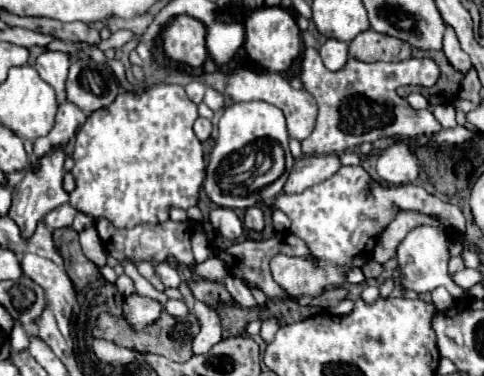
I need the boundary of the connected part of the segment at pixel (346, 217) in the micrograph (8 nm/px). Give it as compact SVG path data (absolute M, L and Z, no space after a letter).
M342 166L338 174L324 180L322 184L310 186L300 194L280 194L276 198L276 208L282 210L290 220L290 230L298 234L310 248L312 256L318 258L318 264L310 264L304 258L290 256L274 256L270 262L274 280L292 296L318 296L326 286L342 284L346 280L346 272L352 268L364 266L372 260L372 250L376 246L378 234L394 220L396 210L416 210L422 214L438 214L446 218L452 228L462 235L466 231L466 220L458 206L446 204L436 196L428 194L424 188L406 184L406 186L390 186L382 188L372 182L362 166Z

